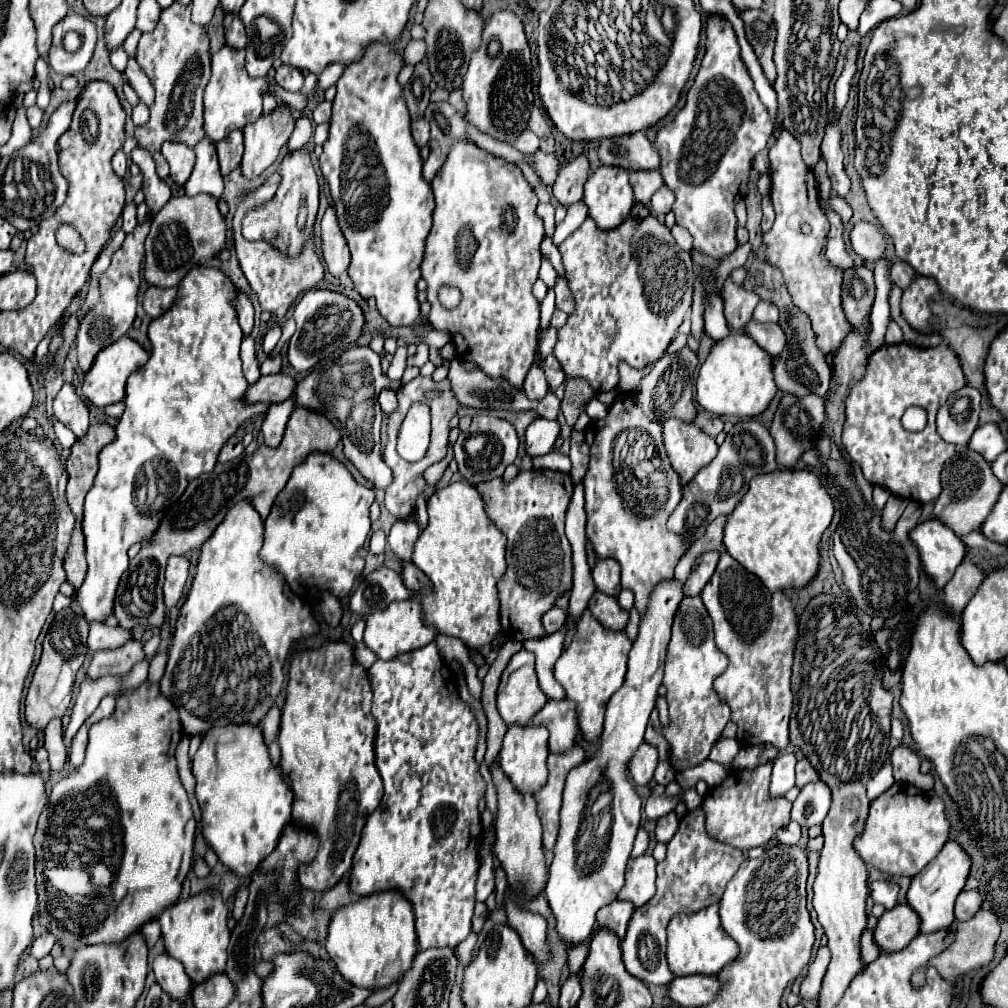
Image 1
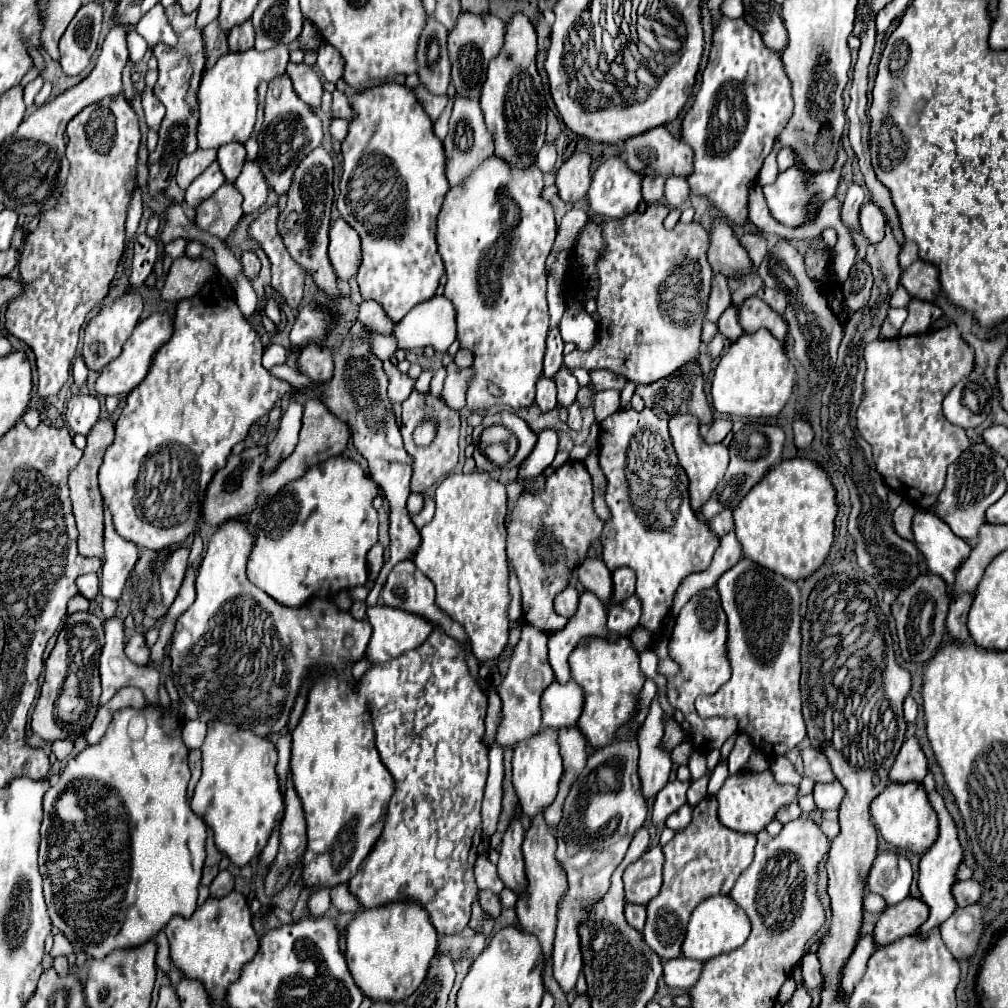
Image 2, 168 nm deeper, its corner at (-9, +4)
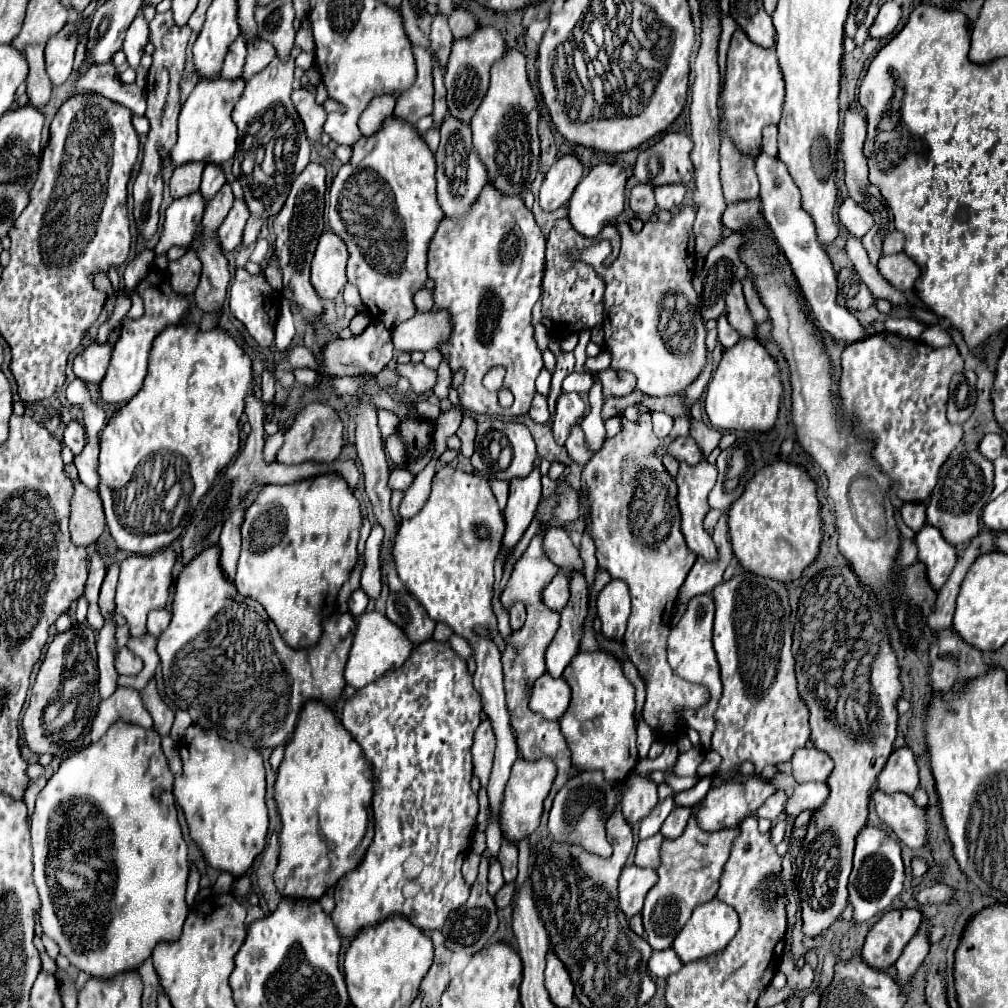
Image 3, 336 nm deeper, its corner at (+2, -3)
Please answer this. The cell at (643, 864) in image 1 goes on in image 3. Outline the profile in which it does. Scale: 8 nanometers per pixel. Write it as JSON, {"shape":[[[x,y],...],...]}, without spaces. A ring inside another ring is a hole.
{"shape":[[[631,865],[621,871],[619,901],[621,901],[621,909],[627,915],[627,919],[641,913],[645,895],[655,885],[655,881],[657,881],[657,873],[655,869],[649,869],[649,867]]]}

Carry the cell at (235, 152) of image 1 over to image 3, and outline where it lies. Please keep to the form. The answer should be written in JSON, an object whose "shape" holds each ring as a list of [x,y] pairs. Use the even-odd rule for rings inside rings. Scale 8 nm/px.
{"shape":[[[207,165],[203,171],[203,181],[201,181],[201,195],[205,201],[209,201],[221,187],[225,185],[225,175],[221,167],[217,165]]]}

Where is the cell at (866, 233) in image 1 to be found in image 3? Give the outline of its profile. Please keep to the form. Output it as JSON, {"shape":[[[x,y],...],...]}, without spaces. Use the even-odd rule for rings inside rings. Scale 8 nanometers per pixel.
{"shape":[[[845,197],[839,205],[839,223],[847,229],[847,233],[861,239],[873,227],[873,217],[851,197]]]}

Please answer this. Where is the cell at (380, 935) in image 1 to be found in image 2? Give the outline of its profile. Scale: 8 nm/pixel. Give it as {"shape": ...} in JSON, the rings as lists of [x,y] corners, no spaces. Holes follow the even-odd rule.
{"shape":[[[404,900],[404,902],[390,902],[384,906],[368,908],[358,912],[350,924],[346,926],[346,962],[350,968],[350,974],[358,988],[372,1000],[392,1000],[400,1002],[408,998],[424,980],[426,970],[430,966],[430,960],[436,956],[438,942],[436,942],[436,930],[420,904]]]}

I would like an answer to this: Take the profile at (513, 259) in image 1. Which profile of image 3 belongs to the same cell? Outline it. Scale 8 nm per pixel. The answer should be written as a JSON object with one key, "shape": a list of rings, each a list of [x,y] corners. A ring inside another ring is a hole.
{"shape":[[[485,185],[473,209],[461,219],[443,219],[429,247],[429,279],[433,285],[433,307],[431,311],[445,311],[451,323],[451,335],[441,345],[441,353],[447,357],[451,371],[465,371],[465,381],[461,383],[459,397],[467,411],[487,413],[487,415],[525,415],[535,397],[535,379],[543,369],[543,357],[537,349],[531,325],[531,311],[541,295],[543,277],[543,247],[541,229],[535,223],[533,213],[523,205],[521,197],[503,197],[493,185]],[[503,367],[507,387],[515,395],[515,403],[509,409],[501,409],[497,403],[497,393],[489,393],[483,387],[483,377],[489,369]]]}

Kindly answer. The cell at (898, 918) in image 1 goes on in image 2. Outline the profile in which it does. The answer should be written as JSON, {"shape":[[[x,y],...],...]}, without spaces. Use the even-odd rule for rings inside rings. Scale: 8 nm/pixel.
{"shape":[[[912,896],[904,898],[894,906],[888,906],[874,928],[876,946],[886,946],[918,932],[920,926],[926,922],[926,918],[928,918],[928,906]]]}

